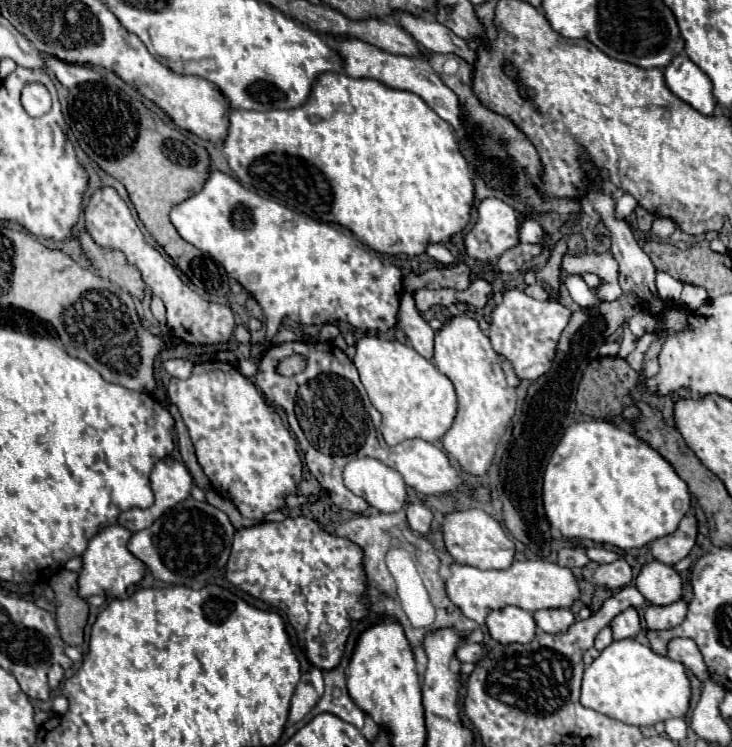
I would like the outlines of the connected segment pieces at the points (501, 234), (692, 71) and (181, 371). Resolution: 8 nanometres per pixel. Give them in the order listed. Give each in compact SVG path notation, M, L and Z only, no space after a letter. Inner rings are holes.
M485 199L479 203L479 219L475 227L465 235L467 255L473 259L497 259L507 249L519 243L519 223L515 211L499 201Z
M681 53L667 65L665 83L679 99L689 103L699 113L703 115L713 113L715 109L715 97L711 91L713 85L709 77L687 55Z
M171 359L171 361L165 361L163 367L167 369L169 375L179 377L179 379L187 379L193 371L193 363L187 359Z

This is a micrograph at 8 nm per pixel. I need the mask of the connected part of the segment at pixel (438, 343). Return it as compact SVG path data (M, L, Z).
M453 317L445 323L435 335L433 361L437 369L453 383L459 403L457 417L451 429L443 435L443 449L461 465L465 473L481 477L489 471L497 443L515 413L515 389L507 385L499 355L493 351L489 337L483 335L475 319Z

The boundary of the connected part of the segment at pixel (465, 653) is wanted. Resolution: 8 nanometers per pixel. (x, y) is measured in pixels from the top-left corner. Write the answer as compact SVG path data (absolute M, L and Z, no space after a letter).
M465 643L457 651L457 659L461 663L477 663L483 657L483 645L479 643Z

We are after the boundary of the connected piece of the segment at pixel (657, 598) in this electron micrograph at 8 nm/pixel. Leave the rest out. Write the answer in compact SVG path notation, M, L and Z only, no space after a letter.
M649 561L641 567L635 587L653 605L669 605L681 599L681 577L671 565Z

